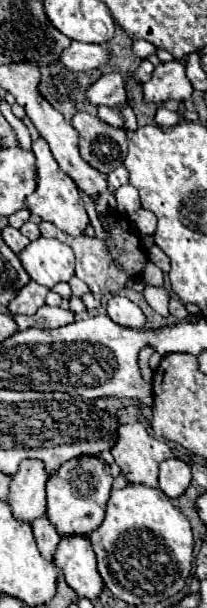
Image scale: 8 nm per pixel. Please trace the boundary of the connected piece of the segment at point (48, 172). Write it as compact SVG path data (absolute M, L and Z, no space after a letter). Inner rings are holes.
M39 137L33 143L33 155L35 155L35 169L37 169L37 187L35 191L27 197L27 207L31 213L39 215L43 221L53 223L55 227L59 227L61 231L69 233L69 235L81 235L89 223L89 217L85 213L85 207L81 203L79 191L73 183L73 179L63 173L57 165L57 161L51 155L51 149L47 145L47 141L43 137Z

